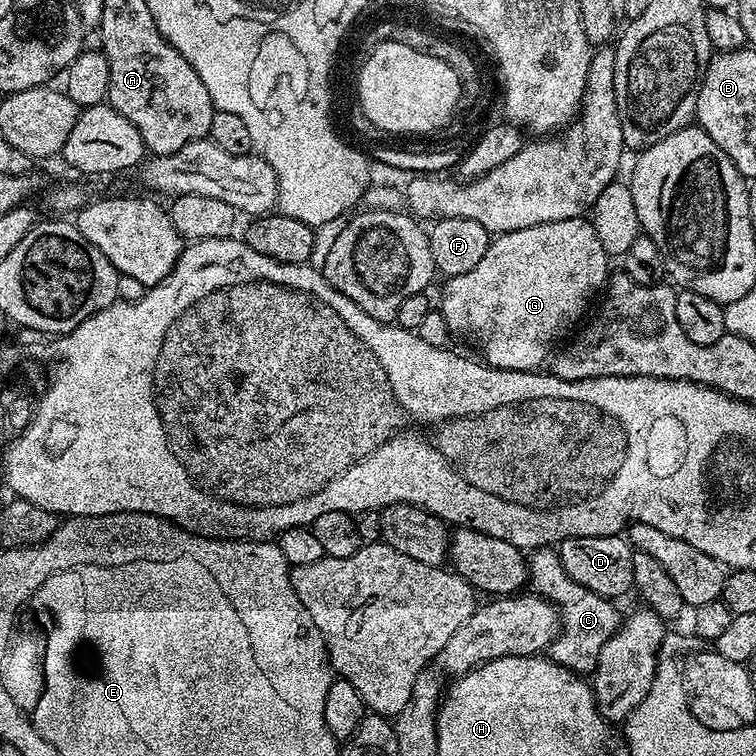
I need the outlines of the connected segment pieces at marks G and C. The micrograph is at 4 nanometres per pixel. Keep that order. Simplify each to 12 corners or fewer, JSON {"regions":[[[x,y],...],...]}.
{"regions":[[[588,218],[501,232],[438,310],[531,372],[601,295]],[[559,551],[527,557],[531,591],[560,612],[554,663],[592,673],[620,629],[609,597],[574,582]]]}

